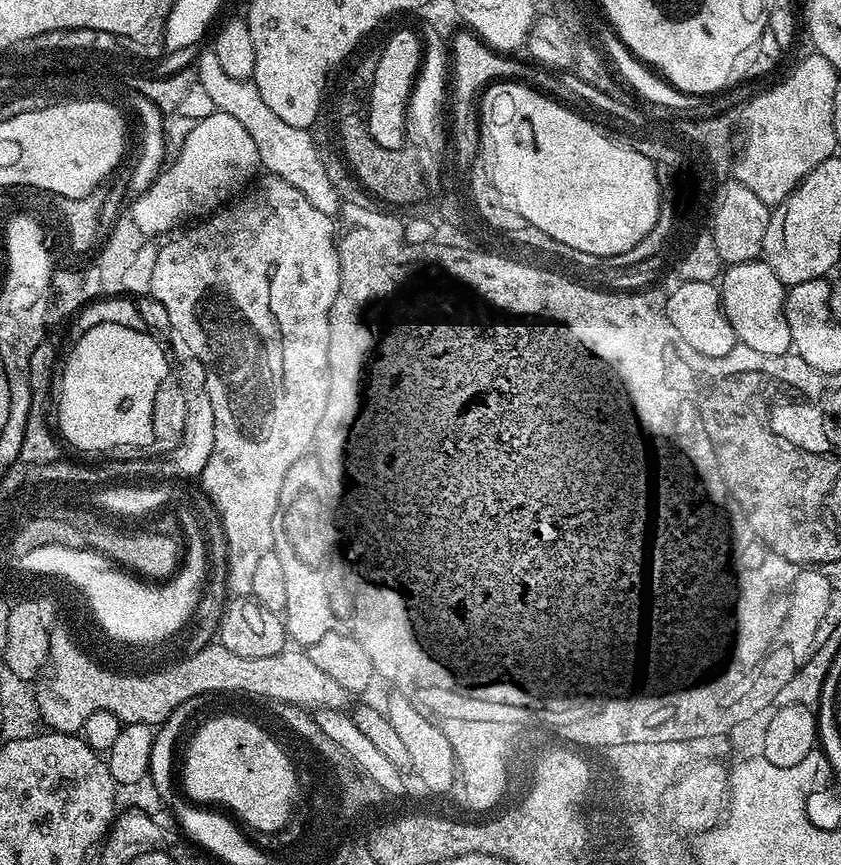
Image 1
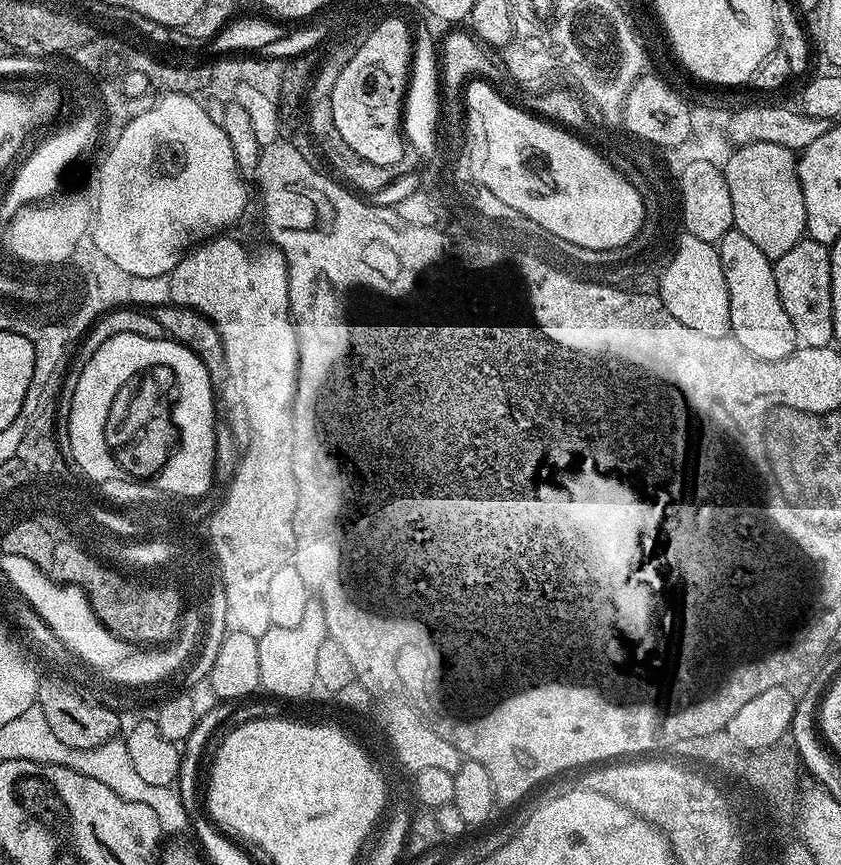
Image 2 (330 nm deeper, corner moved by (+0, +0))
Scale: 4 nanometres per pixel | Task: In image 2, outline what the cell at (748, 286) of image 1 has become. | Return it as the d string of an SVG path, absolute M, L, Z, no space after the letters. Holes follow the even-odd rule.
M735 230L728 232L718 242L720 249L720 261L722 262L722 274L726 274L726 290L730 294L730 326L732 327L731 336L735 338L740 345L754 358L759 360L781 360L789 356L791 352L795 352L798 347L798 341L794 334L794 326L790 326L790 318L786 315L786 309L782 306L782 298L778 298L778 286L774 282L774 270L772 269L773 261L766 258L766 254L762 254L762 250L758 250L758 246L754 246L754 242L750 242L750 238L746 238L746 234Z

